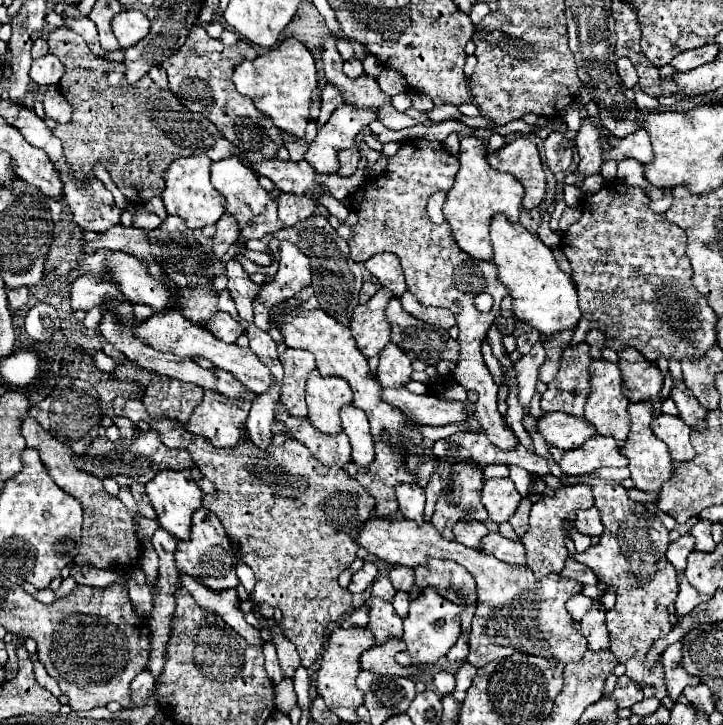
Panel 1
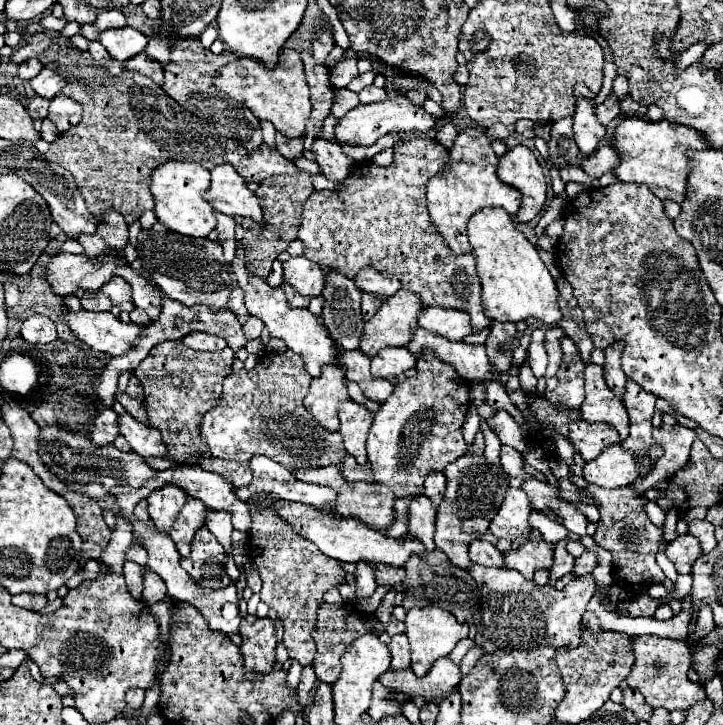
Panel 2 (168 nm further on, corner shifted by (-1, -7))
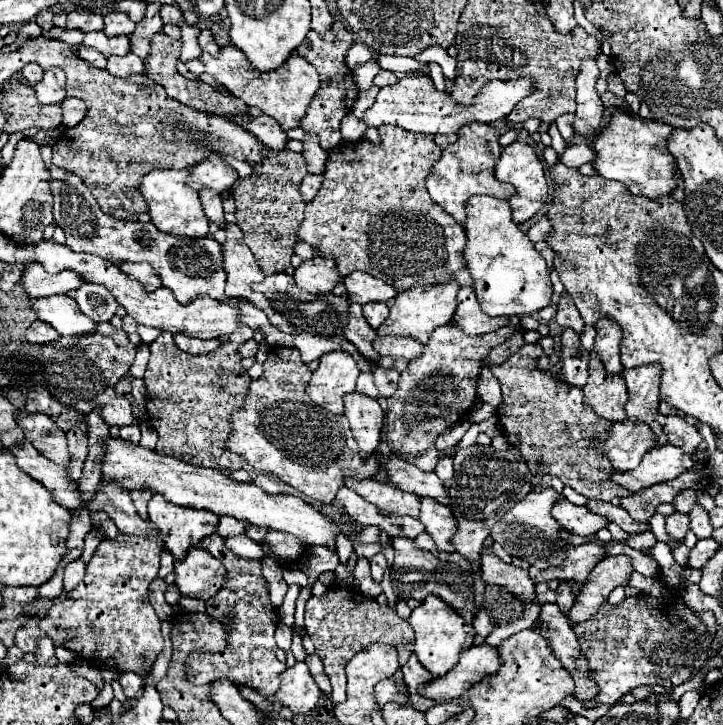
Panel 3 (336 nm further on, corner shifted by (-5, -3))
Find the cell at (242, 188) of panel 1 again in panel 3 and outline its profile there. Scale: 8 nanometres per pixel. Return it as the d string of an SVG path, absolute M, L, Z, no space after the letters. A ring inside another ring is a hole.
M214 156L192 166L188 184L198 192L204 188L212 188L218 194L224 194L230 192L238 180L238 172L232 166L228 166L220 156Z

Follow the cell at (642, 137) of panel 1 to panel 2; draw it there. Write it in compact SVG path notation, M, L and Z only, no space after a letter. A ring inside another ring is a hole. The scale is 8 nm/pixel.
M602 144L590 158L584 158L584 160L580 162L580 168L582 168L586 174L590 174L590 176L600 178L602 174L610 172L618 162L620 162L620 160L618 160L618 154L614 152L614 148L612 148L610 144Z

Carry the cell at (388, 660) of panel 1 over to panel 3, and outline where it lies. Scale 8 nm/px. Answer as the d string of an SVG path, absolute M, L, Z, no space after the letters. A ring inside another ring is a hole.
M486 642L478 646L472 644L460 652L460 660L452 670L448 670L440 678L434 678L432 682L426 682L418 688L418 692L434 702L454 700L466 694L468 686L472 686L486 674L496 674L498 666L500 658L494 646L488 646Z

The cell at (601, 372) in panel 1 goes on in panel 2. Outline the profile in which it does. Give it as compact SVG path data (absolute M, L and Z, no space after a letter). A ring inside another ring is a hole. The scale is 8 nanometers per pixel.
M588 364L584 368L586 400L580 406L586 422L606 422L620 432L624 440L628 436L628 414L620 398L614 398L612 390L604 382L602 366Z

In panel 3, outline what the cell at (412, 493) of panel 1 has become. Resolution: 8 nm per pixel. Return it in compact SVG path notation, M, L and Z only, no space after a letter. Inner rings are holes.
M422 498L420 522L424 524L426 532L434 538L438 552L454 552L454 548L450 546L450 538L454 534L456 522L448 506L440 504L434 498Z

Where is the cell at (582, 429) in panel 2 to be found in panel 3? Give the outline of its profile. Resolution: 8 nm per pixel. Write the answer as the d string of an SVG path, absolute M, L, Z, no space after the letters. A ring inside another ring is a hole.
M614 422L606 434L608 438L598 446L598 452L606 456L616 470L636 468L642 456L654 446L654 434L642 422Z

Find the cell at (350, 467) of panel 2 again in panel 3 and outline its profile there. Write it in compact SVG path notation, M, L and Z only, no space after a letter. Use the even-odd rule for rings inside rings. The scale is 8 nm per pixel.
M390 454L390 458L382 456L382 470L388 472L386 484L412 492L420 498L432 496L442 504L450 504L450 496L444 490L442 480L434 472L422 472L420 468L408 464L406 460Z

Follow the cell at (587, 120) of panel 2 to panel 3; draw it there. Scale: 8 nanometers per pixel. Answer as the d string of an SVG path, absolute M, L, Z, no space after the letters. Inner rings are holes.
M596 60L582 62L580 74L576 78L576 120L574 130L578 136L594 138L602 130L602 116L604 106L596 92L596 80L598 80L598 66Z

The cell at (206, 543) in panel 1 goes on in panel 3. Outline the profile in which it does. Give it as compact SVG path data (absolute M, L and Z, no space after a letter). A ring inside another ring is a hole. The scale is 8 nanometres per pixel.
M202 544L194 546L184 560L174 562L176 586L190 598L212 598L224 588L228 574L218 558L214 558Z

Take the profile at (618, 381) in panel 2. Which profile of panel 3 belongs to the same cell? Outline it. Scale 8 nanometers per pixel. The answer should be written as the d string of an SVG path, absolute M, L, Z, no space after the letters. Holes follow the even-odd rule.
M600 320L596 324L596 344L594 352L600 356L604 368L608 374L622 374L624 366L620 362L620 342L622 342L622 330L610 322L610 320Z

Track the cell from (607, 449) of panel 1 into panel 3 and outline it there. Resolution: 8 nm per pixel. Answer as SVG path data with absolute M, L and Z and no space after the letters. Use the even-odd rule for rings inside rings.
M666 444L662 448L652 448L648 454L644 454L638 468L628 470L628 472L614 470L610 474L610 478L616 484L624 486L626 490L638 492L652 484L674 480L676 476L686 472L700 458L702 456L698 456L698 454L682 454L682 450L678 450L676 446Z

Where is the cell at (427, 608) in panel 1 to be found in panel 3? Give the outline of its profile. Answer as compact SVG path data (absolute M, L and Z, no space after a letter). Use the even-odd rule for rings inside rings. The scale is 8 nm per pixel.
M428 596L420 606L416 606L408 622L414 630L414 652L420 664L432 676L446 674L454 666L454 662L458 662L460 650L464 650L466 646L472 646L472 640L474 640L474 626L466 624L462 616L438 596Z

